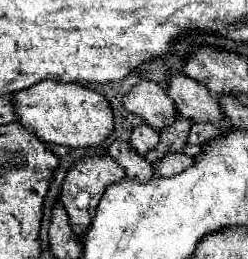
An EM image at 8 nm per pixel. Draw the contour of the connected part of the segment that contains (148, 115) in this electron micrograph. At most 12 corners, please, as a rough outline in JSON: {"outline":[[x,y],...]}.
{"outline":[[142,80],[124,96],[124,108],[152,128],[178,114],[164,88]]}

